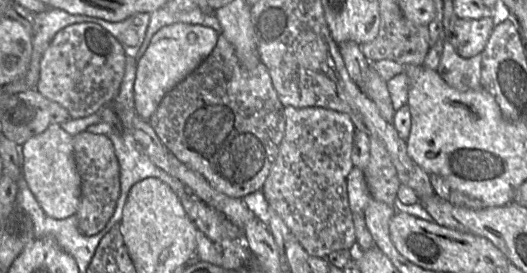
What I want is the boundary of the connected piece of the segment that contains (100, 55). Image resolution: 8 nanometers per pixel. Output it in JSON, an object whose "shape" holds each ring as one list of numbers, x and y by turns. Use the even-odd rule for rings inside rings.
{"shape":[[83,22,70,25,57,32,44,51,40,61,38,83,29,90,60,104,69,112,72,119,84,118,114,101,124,78,126,62,126,47,99,24]]}

